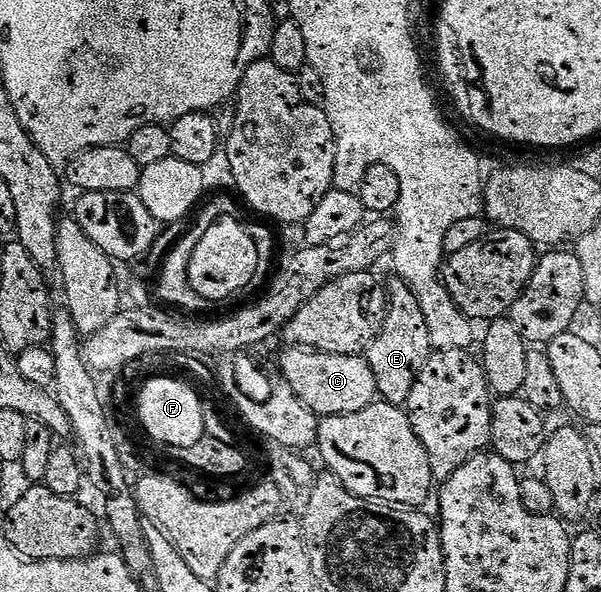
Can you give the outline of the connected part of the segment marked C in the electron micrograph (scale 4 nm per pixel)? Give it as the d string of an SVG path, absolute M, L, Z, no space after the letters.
M287 347L278 358L279 368L297 399L320 418L349 415L375 404L377 382L366 356L317 353L302 347Z

